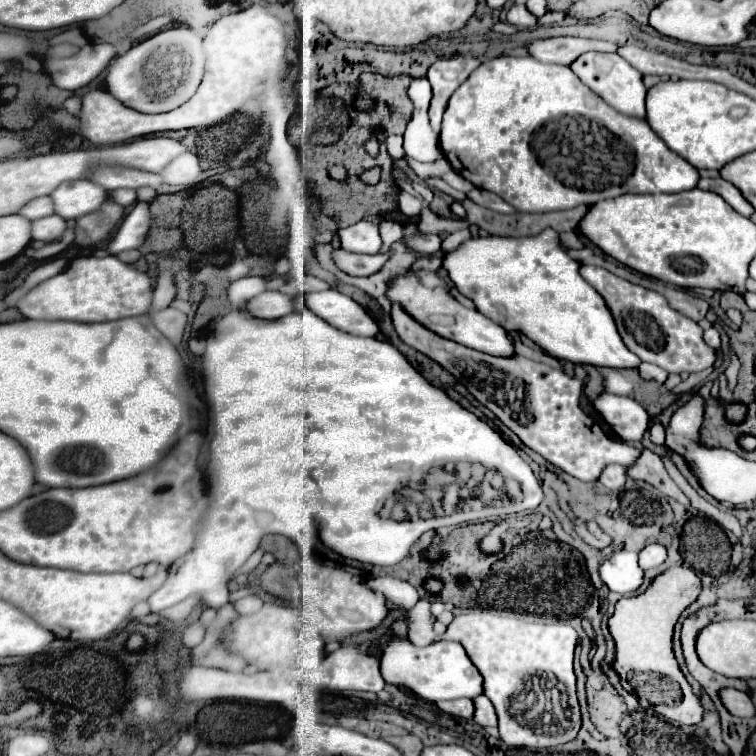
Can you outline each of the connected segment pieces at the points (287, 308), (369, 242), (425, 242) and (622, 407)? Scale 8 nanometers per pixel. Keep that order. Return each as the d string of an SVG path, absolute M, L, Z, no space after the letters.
M261 292L247 302L247 312L255 318L275 320L293 310L293 298L281 292Z
M365 217L361 222L341 230L341 246L357 254L377 254L381 250L379 224L381 217Z
M413 222L405 224L405 230L403 230L403 238L405 244L413 250L419 250L419 252L425 252L425 254L433 254L441 248L441 236L437 234L427 234L427 236L421 236L417 234L417 228Z
M601 394L593 398L595 410L605 418L605 422L615 430L625 442L641 442L649 426L649 414L641 404L629 396Z

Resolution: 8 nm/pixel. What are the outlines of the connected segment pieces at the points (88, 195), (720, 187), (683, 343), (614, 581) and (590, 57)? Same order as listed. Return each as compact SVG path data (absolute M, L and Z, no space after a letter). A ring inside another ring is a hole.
M73 180L63 182L49 194L49 198L53 200L55 214L65 220L75 220L85 212L95 212L97 204L107 200L107 192L97 188L97 184L89 184L89 180Z
M701 178L697 184L701 190L709 190L719 194L733 210L737 210L741 216L751 216L755 210L751 208L751 204L747 200L743 200L741 192L727 180L723 178Z
M581 266L581 276L603 296L625 346L639 356L643 362L657 364L667 372L699 372L711 368L715 362L715 350L709 348L703 340L703 330L691 318L673 310L665 296L655 290L645 290L643 286L631 284L605 268L599 266Z
M615 552L605 558L597 570L603 584L621 596L633 594L643 584L643 570L637 564L635 552Z
M585 52L583 56L579 56L571 64L571 68L579 76L579 80L583 80L583 84L587 84L593 92L601 94L601 98L607 104L611 104L619 112L625 112L627 116L645 118L645 92L647 92L647 88L643 86L641 74L633 66L625 64L625 60L621 60L621 56L605 54L605 52Z

